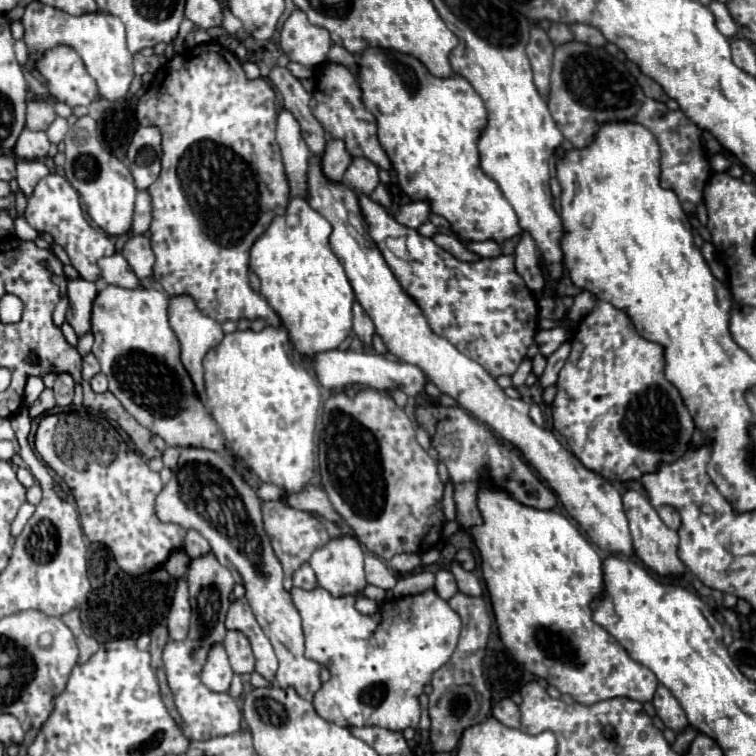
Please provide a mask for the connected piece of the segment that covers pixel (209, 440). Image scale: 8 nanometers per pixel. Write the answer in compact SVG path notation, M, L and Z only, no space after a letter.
M108 285L104 291L98 293L92 307L92 335L94 335L92 353L96 355L102 373L108 377L110 393L126 407L126 411L134 419L138 419L138 423L142 423L152 433L160 435L166 441L166 445L206 447L222 455L230 455L230 449L220 429L204 409L202 401L194 395L194 385L180 363L180 343L168 323L168 305L170 297L164 291L144 289L144 287L124 289Z

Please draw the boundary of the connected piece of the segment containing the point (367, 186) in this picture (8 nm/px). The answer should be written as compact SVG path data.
M362 157L352 161L352 165L348 167L344 177L346 177L348 185L358 195L370 195L378 187L378 183L380 183L378 167L374 163L370 163L370 159L362 159Z

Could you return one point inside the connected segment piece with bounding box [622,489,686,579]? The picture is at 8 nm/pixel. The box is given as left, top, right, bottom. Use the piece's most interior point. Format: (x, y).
(657, 545)

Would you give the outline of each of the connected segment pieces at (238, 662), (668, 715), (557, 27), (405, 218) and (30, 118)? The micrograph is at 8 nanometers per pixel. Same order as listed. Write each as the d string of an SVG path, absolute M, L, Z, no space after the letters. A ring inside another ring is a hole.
M228 631L226 639L224 639L224 649L230 657L230 665L234 669L234 673L252 673L254 671L254 655L252 655L252 647L248 637L242 631Z
M658 685L658 691L656 691L652 703L656 707L658 717L664 721L664 725L668 729L672 729L676 735L680 735L680 733L686 731L686 727L688 727L686 713L680 707L680 703L676 701L676 697L664 685Z
M552 23L550 29L548 29L548 35L550 35L554 45L566 43L566 41L574 39L574 35L572 35L572 31L570 31L570 27L566 23Z
M414 201L400 207L400 211L396 213L396 221L410 229L418 229L428 219L428 213L430 213L430 205L426 201Z
M30 101L28 111L26 111L26 127L32 131L42 131L48 129L48 125L56 119L56 111L52 105L40 103L40 101Z

